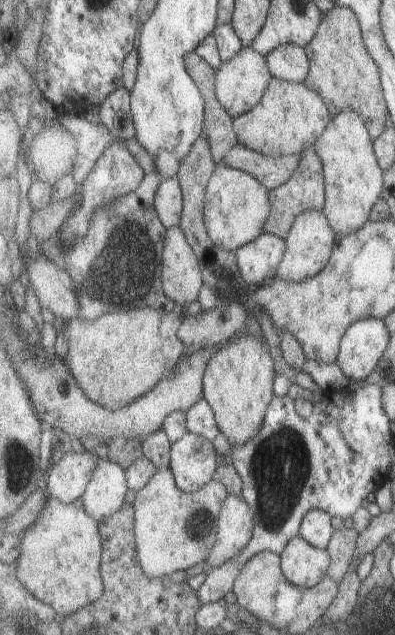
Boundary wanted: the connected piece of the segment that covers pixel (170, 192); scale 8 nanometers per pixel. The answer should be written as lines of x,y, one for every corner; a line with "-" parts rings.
178,176
163,182
157,196
157,207
161,219
169,229
182,225
186,201
184,187

